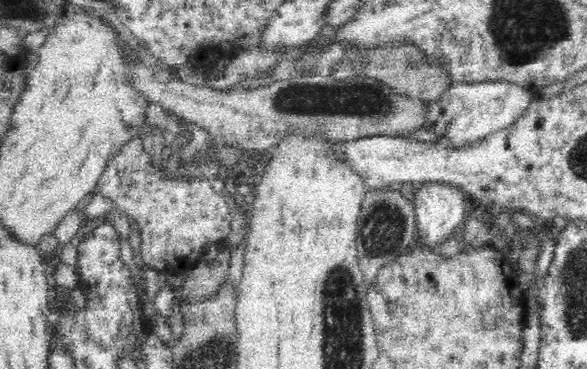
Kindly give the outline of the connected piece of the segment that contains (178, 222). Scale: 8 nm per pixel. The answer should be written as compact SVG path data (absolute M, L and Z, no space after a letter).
M132 138L122 146L120 154L110 160L108 168L100 176L92 195L101 195L115 202L116 208L123 212L128 220L134 220L141 231L141 255L152 269L166 274L183 273L193 269L200 263L202 250L206 244L214 244L226 240L231 232L232 216L224 195L214 191L211 182L206 180L199 170L188 180L164 178L163 170L155 169L151 158L144 152L142 138Z

